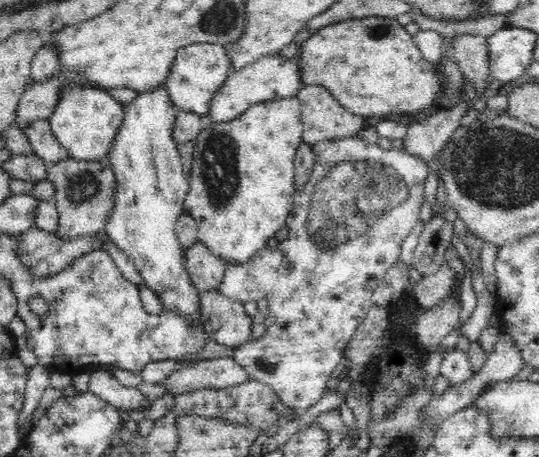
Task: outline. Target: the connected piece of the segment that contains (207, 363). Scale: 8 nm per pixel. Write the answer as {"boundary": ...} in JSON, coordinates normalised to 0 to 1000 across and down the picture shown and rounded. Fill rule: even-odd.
{"boundary":[[[430,779],[378,788],[354,803],[340,803],[302,838],[314,864],[328,864],[377,849],[438,845],[460,832],[458,812]]]}

